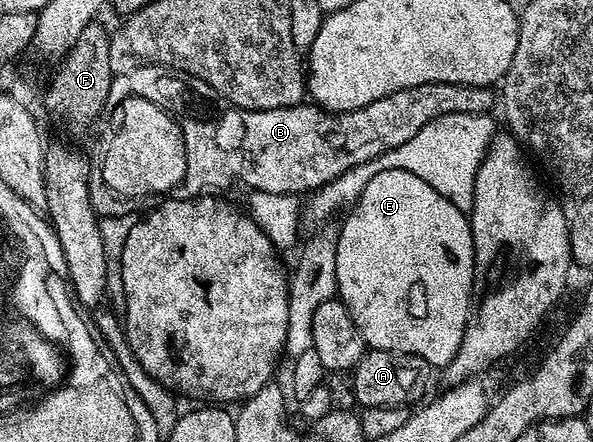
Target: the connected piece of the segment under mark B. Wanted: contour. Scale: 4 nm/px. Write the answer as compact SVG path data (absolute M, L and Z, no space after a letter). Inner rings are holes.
M161 64L142 66L138 70L130 70L130 74L113 76L108 104L115 106L128 96L149 99L166 114L172 116L181 128L186 148L186 172L182 183L188 194L212 194L216 188L228 188L241 180L248 190L269 192L270 194L303 194L311 193L334 178L346 174L354 166L372 160L382 152L389 152L402 142L410 142L426 122L434 122L434 118L442 118L446 114L478 114L487 113L492 104L491 87L475 88L469 84L447 84L446 82L430 82L417 88L398 90L378 102L370 102L364 108L356 108L353 112L343 113L344 128L337 117L325 115L315 103L301 102L293 108L278 110L262 110L253 112L250 108L240 108L236 104L220 96L209 84L193 76L185 76Z

